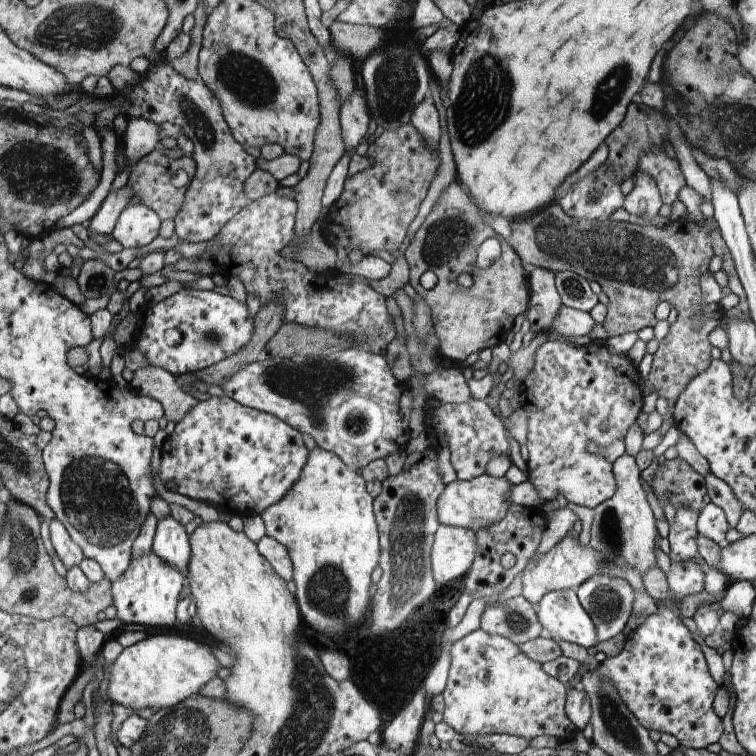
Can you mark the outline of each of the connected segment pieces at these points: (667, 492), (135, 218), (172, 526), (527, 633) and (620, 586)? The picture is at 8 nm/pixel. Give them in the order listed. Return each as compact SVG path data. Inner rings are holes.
M680 456L665 459L658 464L649 485L661 508L665 506L664 500L673 500L672 497L685 506L685 509L695 512L699 512L704 505L702 500L706 494L705 480Z
M138 203L121 213L112 236L125 248L141 248L160 235L162 221L155 210Z
M171 516L158 521L152 551L159 558L163 558L163 562L169 562L187 576L190 570L192 546L190 536L187 536L184 527Z
M523 594L489 604L482 614L479 628L489 634L507 636L519 645L546 634L534 604Z
M597 574L587 582L583 582L577 589L577 594L583 608L591 615L595 626L599 628L599 641L609 640L623 632L623 628L627 626L635 610L635 590L631 588L631 583L627 582L627 579L619 578L619 576L613 578L609 574Z

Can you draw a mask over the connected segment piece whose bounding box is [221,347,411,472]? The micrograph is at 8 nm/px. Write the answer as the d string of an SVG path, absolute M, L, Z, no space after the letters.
M363 347L341 350L334 360L319 355L252 362L221 388L237 402L274 414L310 434L317 446L338 454L356 471L365 470L375 460L399 454L411 438L405 383L393 376L383 353L375 354Z

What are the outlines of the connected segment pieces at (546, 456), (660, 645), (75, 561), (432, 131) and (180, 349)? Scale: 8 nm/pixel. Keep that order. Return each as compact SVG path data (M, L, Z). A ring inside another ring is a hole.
M596 339L578 347L557 340L544 342L539 347L534 372L524 382L522 407L529 417L527 475L543 505L563 494L569 502L595 510L618 493L614 462L602 456L601 448L603 445L608 447L616 440L624 440L627 430L642 412L646 395L642 390L638 368L635 368L631 358L627 353L610 352L605 341ZM589 441L599 444L597 452L587 450Z
M670 597L662 600L657 614L649 617L634 631L625 642L622 651L614 657L609 657L598 667L604 679L611 680L615 688L622 694L623 702L629 710L649 730L667 732L678 739L679 746L685 750L691 748L706 748L719 740L722 727L721 719L711 710L711 700L715 698L718 685L709 676L709 670L701 647L693 638L691 630L683 624L679 616L679 606Z
M57 517L49 522L51 541L56 555L67 568L79 566L86 558L82 547L72 538L70 530Z
M428 94L426 100L416 107L412 124L431 149L439 149L440 141L443 139L444 127L439 118L441 114Z
M184 288L159 304L144 301L135 312L137 322L129 350L139 351L149 364L163 367L176 376L196 373L219 364L225 358L243 350L255 334L255 317L249 316L246 302L238 302L229 295L224 296L209 290Z

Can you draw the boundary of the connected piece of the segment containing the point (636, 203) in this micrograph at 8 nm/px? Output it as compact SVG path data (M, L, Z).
M641 172L633 178L635 186L626 196L624 209L631 215L653 222L664 204L659 186Z

